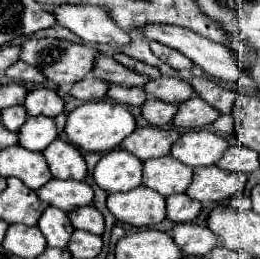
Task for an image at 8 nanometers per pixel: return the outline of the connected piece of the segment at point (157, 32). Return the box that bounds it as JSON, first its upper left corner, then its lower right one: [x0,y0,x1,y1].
[137,24,243,82]

